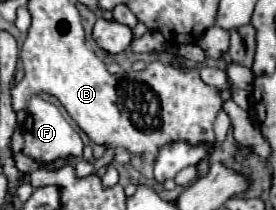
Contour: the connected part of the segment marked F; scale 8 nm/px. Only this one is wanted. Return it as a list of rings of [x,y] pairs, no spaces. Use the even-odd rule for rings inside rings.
[[[32,97],[30,105],[28,105],[28,117],[24,123],[24,153],[34,157],[36,161],[44,161],[44,163],[52,163],[58,161],[66,155],[82,155],[82,139],[78,135],[78,131],[62,117],[62,113],[58,111],[56,105],[52,105],[50,101],[42,99],[42,97]]]

